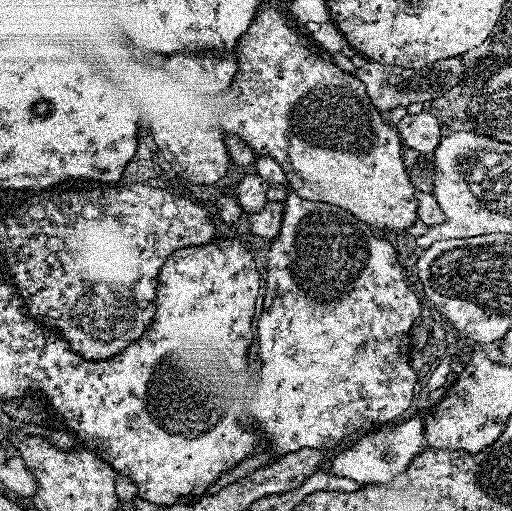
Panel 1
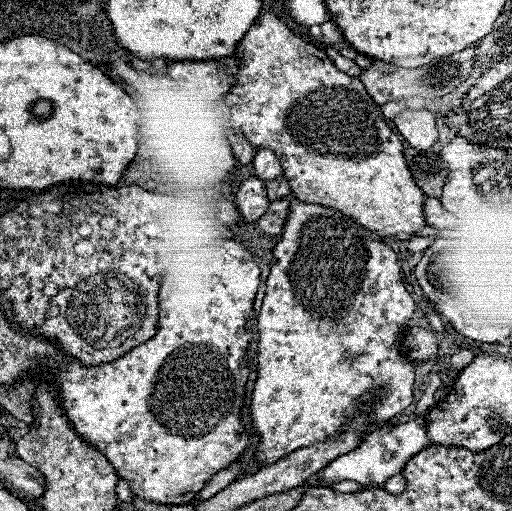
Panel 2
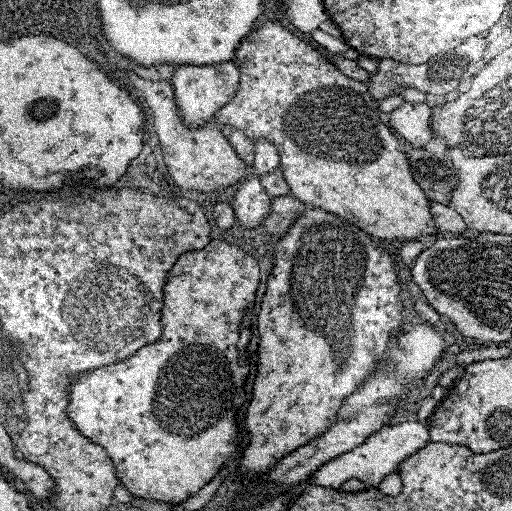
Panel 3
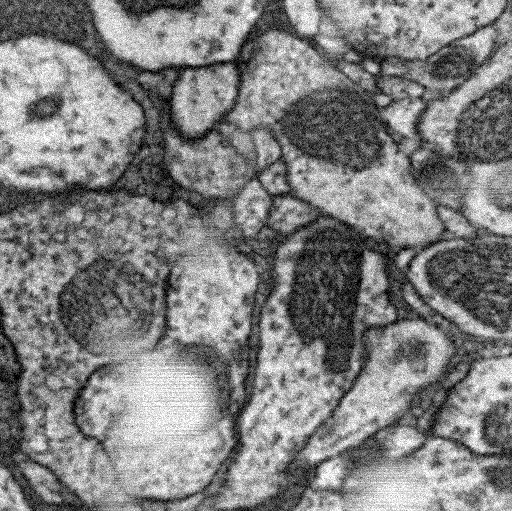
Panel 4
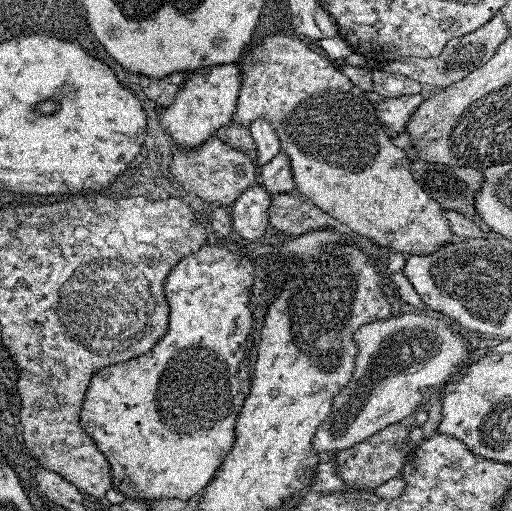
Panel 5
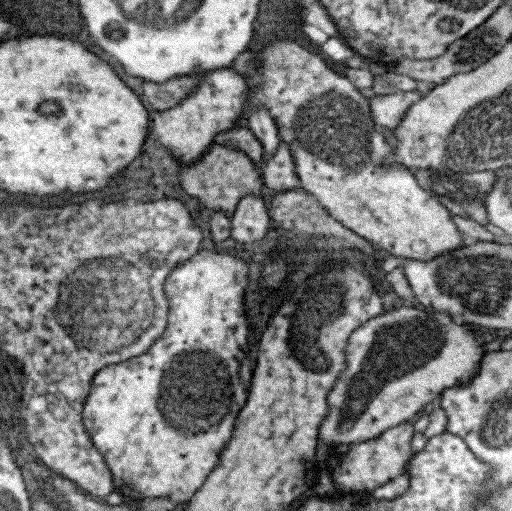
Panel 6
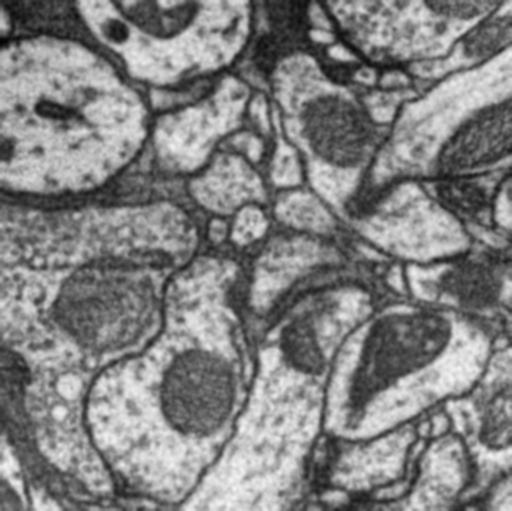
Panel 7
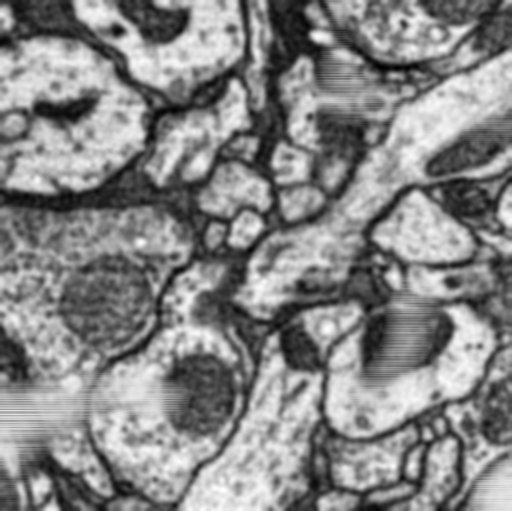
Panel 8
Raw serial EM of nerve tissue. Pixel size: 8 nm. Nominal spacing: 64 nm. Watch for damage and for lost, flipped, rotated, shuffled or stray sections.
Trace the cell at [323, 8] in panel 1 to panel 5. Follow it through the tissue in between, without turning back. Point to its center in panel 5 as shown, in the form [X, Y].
[303, 3]

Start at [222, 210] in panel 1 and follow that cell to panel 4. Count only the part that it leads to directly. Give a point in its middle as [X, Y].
[222, 218]

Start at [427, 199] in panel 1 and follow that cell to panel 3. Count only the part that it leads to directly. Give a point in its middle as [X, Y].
[446, 220]

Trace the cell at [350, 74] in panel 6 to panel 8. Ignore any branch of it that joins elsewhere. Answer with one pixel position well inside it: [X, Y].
[372, 73]

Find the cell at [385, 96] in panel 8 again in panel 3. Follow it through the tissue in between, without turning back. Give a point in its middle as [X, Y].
[412, 121]

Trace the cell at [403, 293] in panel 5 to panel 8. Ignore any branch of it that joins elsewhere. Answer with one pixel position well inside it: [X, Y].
[394, 276]

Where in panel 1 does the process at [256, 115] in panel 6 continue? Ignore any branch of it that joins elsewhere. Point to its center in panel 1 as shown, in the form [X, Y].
[335, 332]

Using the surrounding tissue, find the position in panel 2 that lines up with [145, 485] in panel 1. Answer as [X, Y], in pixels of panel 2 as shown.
[145, 485]

